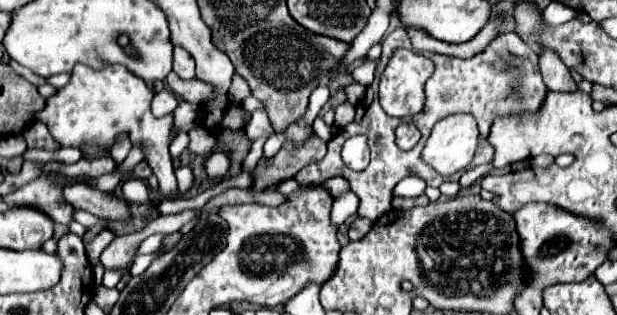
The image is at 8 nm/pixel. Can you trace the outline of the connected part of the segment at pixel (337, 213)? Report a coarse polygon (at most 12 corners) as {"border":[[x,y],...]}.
{"border":[[352,191],[332,205],[332,223],[340,227],[356,211],[358,197]]}

